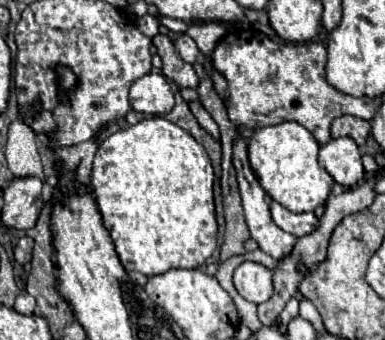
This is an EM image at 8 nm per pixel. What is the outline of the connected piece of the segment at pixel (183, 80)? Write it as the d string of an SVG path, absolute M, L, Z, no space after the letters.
M157 34L153 38L153 44L157 46L157 52L163 60L163 74L169 80L173 80L179 88L197 88L199 86L199 78L197 78L193 66L181 60L181 56L175 52L173 42L167 36Z

